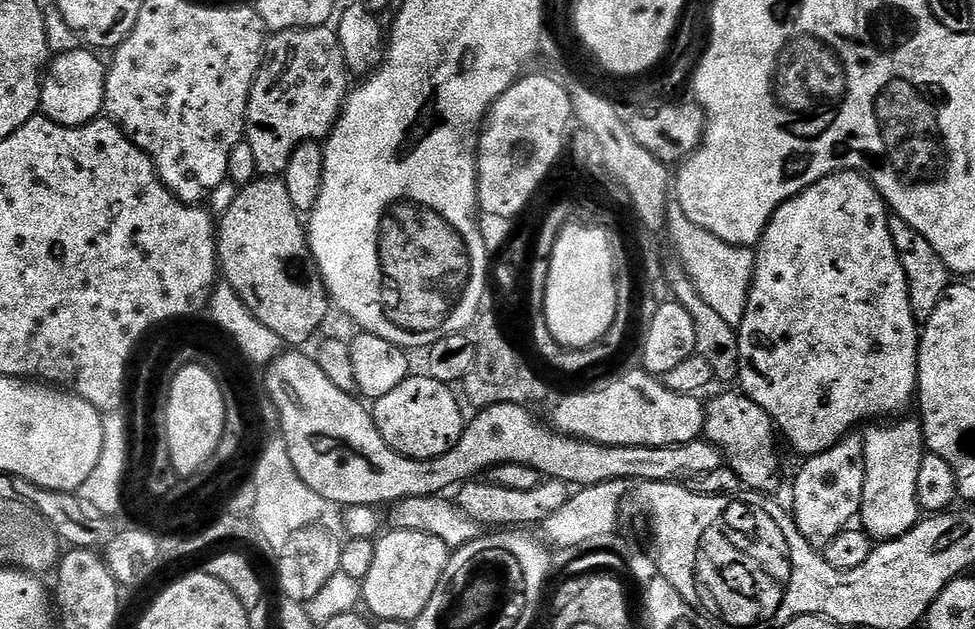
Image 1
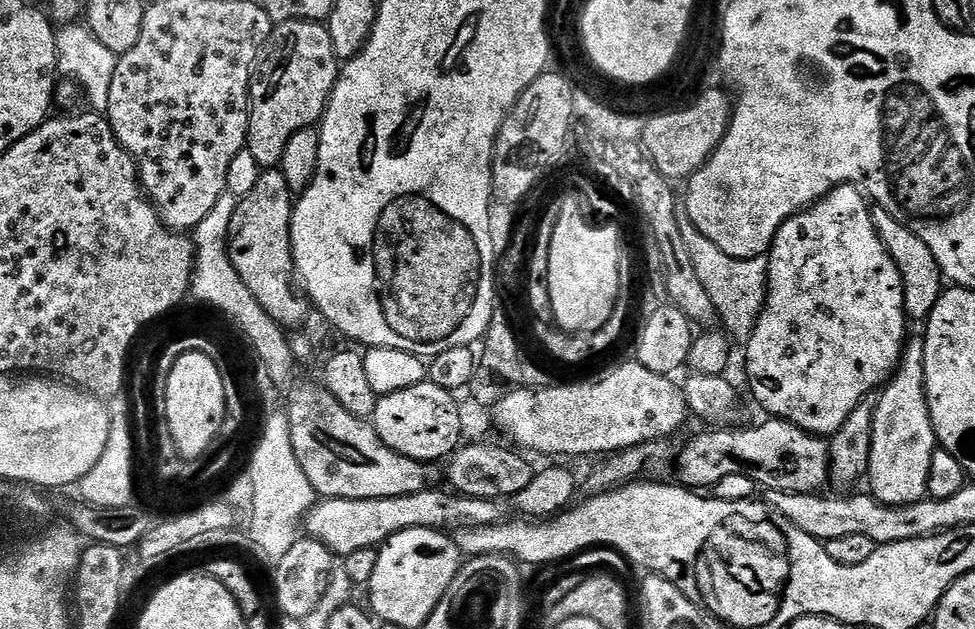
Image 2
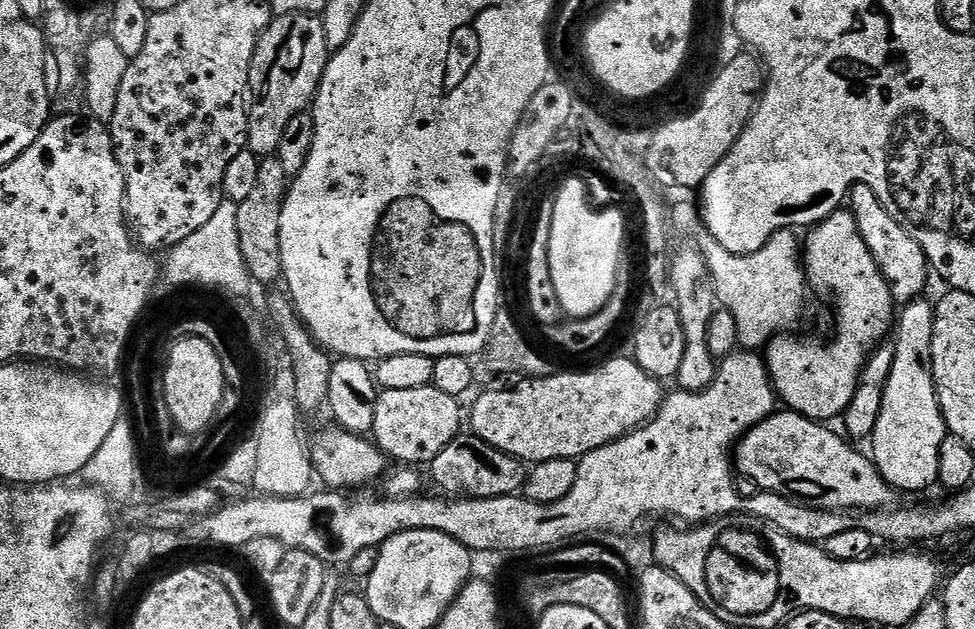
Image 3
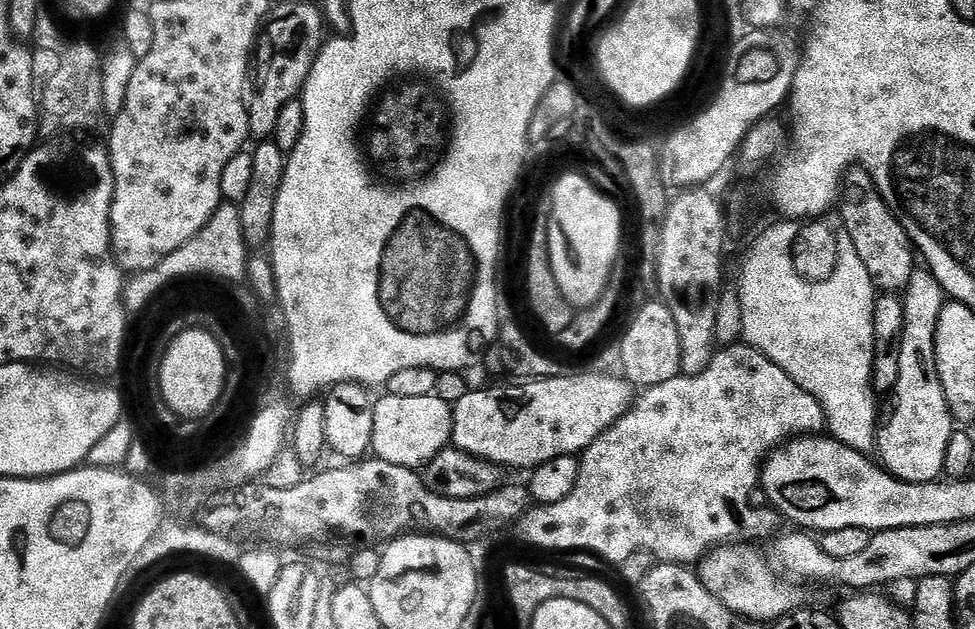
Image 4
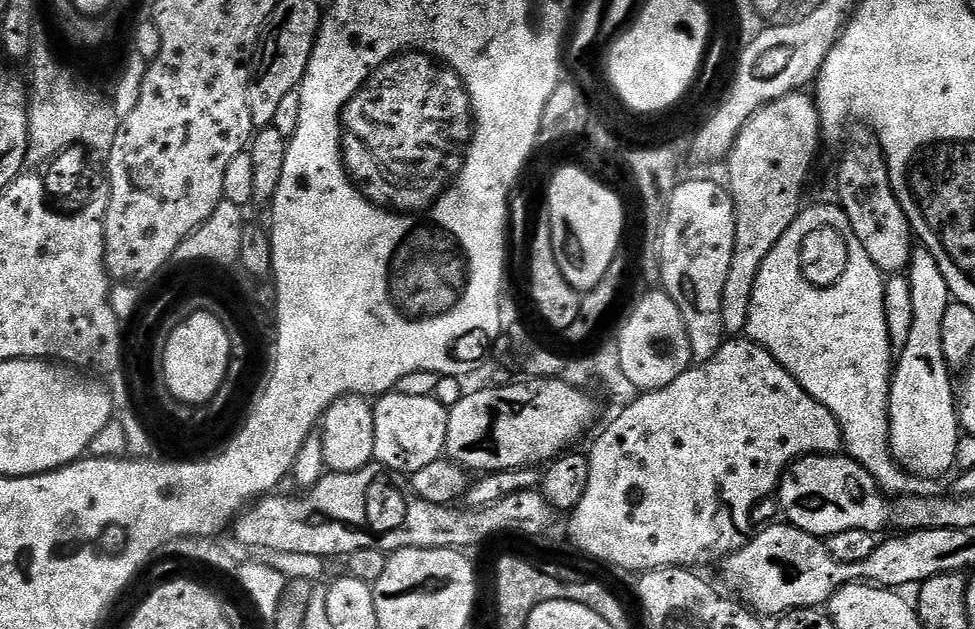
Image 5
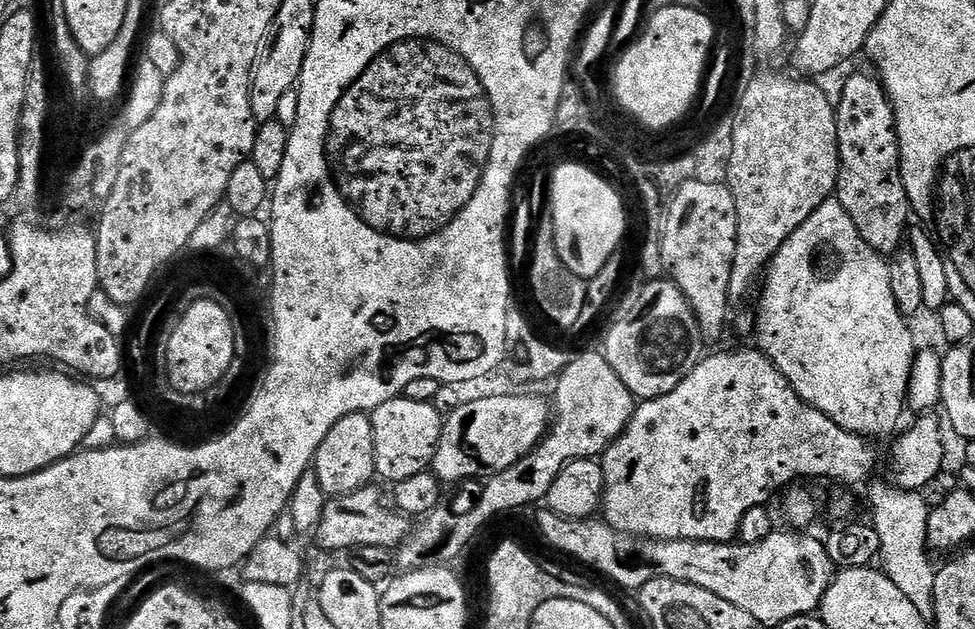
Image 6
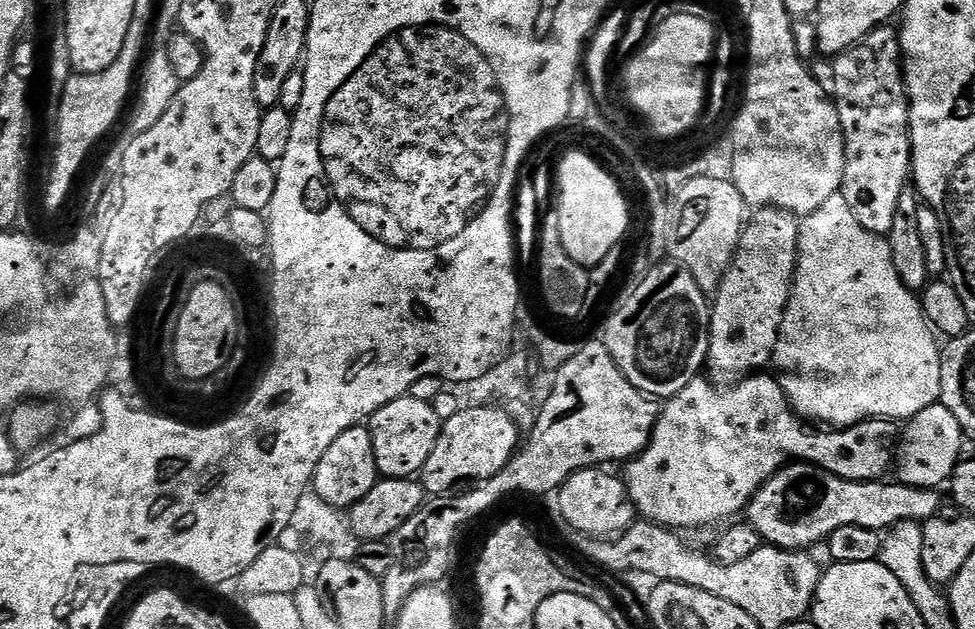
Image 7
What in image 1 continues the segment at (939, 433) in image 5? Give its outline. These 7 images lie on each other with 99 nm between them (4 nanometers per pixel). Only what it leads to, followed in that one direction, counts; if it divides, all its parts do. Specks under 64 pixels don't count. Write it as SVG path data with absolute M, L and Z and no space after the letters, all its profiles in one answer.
M908 418L873 423L869 427L872 429L863 433L866 466L858 520L863 531L876 542L905 536L922 519L918 502L918 469L926 454L924 425L916 418L904 419Z

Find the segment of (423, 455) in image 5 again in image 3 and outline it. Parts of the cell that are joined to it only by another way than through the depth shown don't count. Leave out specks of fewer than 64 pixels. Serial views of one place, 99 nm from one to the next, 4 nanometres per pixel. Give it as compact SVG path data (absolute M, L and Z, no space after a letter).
M431 386L418 390L383 390L377 395L371 435L385 457L401 460L404 466L431 465L432 460L461 435L461 401Z

